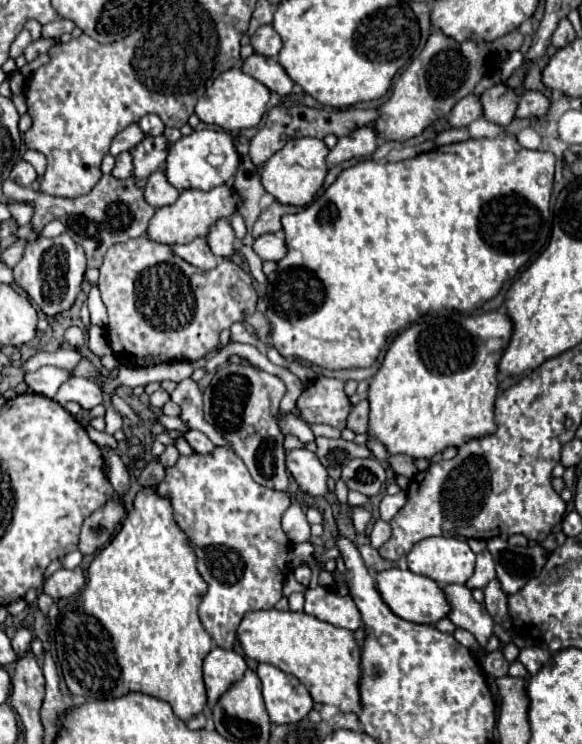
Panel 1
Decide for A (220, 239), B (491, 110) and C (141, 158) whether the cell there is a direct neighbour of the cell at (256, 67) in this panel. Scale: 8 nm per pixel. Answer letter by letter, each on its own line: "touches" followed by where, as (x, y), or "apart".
A: apart
B: apart
C: apart

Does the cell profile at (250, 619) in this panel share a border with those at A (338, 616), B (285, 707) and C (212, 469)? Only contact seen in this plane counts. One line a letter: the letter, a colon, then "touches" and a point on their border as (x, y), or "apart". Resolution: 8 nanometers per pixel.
A: touches (327, 621)
B: touches (291, 675)
C: touches (243, 616)

